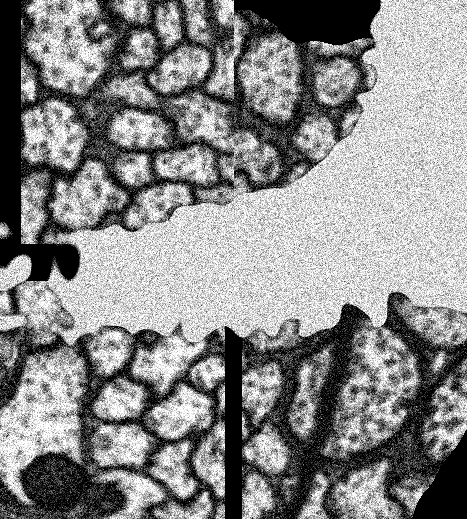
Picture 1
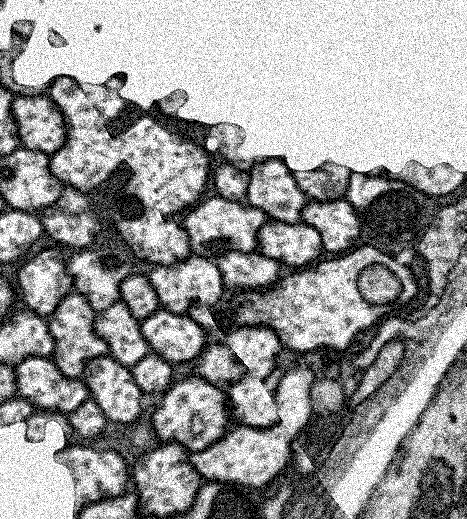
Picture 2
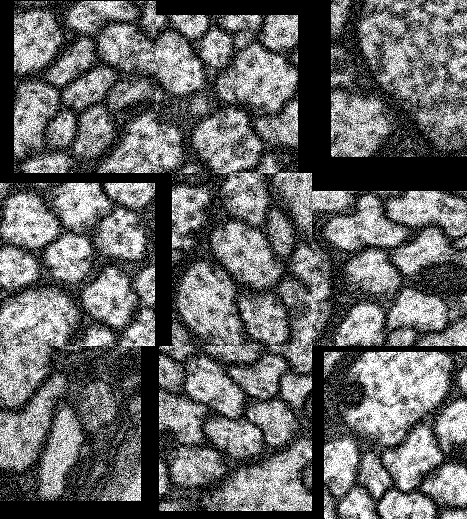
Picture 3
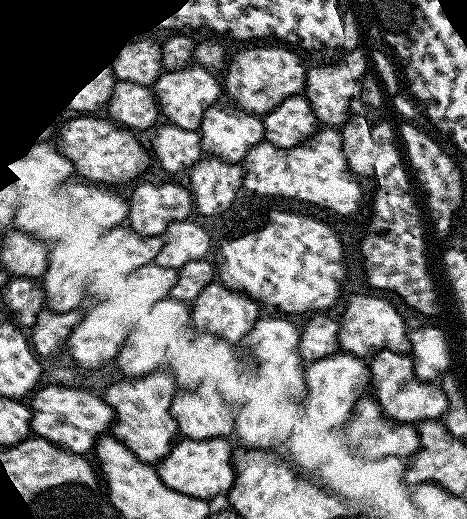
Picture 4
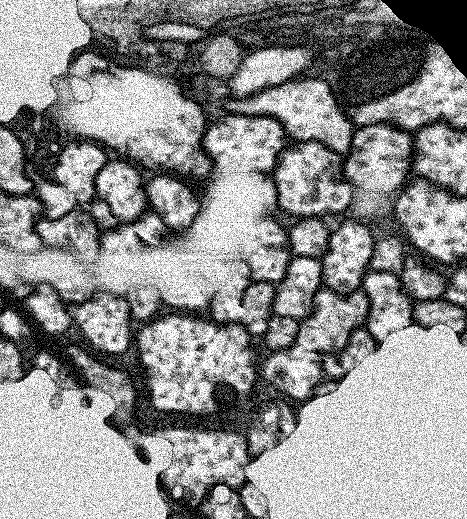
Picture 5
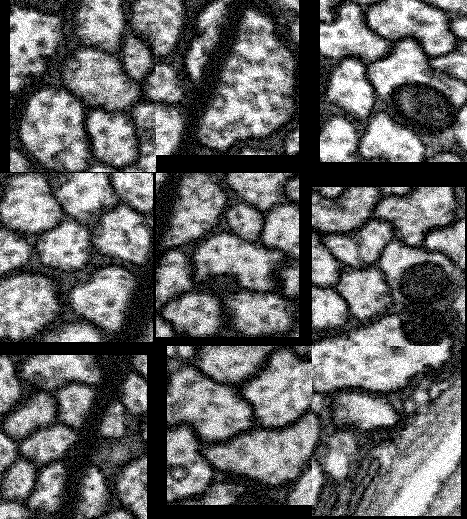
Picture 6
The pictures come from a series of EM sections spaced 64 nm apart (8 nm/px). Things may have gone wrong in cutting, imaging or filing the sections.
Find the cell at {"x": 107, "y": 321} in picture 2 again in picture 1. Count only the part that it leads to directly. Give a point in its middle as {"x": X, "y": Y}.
{"x": 195, "y": 165}

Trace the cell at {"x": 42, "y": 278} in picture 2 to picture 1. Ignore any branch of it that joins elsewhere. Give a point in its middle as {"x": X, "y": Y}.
{"x": 241, "y": 150}

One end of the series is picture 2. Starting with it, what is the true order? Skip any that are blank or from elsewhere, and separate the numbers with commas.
2, 5, 3, 6, 4, 1

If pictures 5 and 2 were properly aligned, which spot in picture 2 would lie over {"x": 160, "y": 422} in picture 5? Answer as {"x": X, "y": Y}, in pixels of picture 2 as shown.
{"x": 131, "y": 109}

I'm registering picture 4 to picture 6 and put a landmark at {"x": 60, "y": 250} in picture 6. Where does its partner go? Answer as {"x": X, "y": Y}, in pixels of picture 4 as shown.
{"x": 167, "y": 146}

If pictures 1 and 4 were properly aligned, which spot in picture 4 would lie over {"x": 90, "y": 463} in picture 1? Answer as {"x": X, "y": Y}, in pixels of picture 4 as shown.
{"x": 360, "y": 506}

